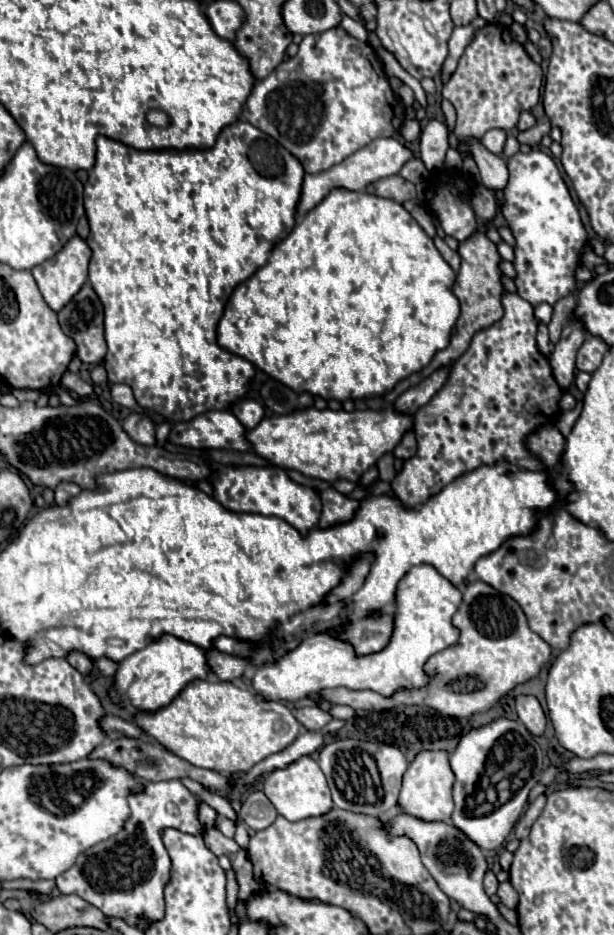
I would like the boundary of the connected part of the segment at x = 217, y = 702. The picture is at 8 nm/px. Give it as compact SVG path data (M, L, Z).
M214 680L190 682L166 708L154 714L138 712L136 722L172 754L222 774L252 768L266 756L284 750L300 734L300 724L286 704L266 704L250 690Z

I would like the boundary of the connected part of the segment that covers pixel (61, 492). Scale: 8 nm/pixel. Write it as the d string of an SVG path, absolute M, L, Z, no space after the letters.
M60 482L56 488L54 488L54 500L56 504L66 504L66 500L70 496L76 496L82 488L76 486L76 484L70 484L70 482Z

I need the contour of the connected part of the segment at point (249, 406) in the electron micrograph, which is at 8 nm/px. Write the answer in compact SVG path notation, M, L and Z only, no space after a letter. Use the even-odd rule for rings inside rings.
M240 400L238 404L234 404L232 414L248 428L256 428L260 424L260 420L264 418L264 406L258 404L256 400Z

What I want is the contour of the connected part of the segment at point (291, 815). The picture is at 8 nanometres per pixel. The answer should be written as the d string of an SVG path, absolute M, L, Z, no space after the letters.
M304 756L302 760L298 760L298 764L290 764L290 768L270 772L264 780L264 794L274 804L276 812L290 822L324 816L334 808L334 802L330 800L326 778L322 776L322 770L312 756Z

